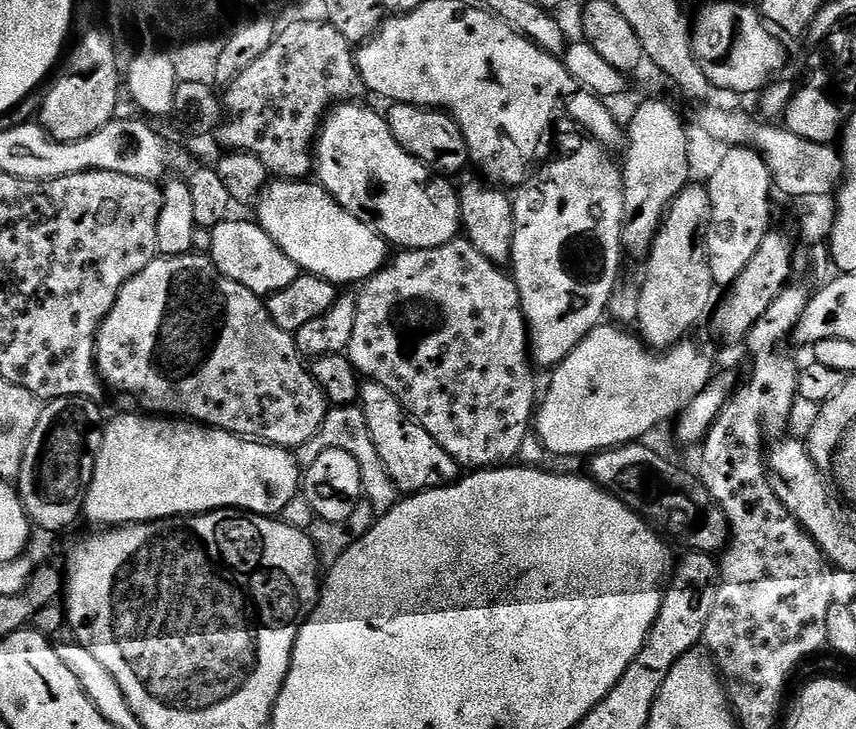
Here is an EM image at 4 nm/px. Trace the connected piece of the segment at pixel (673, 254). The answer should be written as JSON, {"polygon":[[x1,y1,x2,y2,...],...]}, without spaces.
{"polygon":[[689,183,673,197,670,206,664,211,664,220,646,257,648,265,644,268,644,281,640,284,640,297,636,300,639,335,653,350,679,344,704,315,709,315,713,307,714,285,702,243,707,226,707,187,703,183]]}

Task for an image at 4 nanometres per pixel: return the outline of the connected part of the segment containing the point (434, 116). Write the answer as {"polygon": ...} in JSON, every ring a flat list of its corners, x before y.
{"polygon":[[393,103,386,119,390,126,390,134,396,144,402,146,406,154,410,154,421,165,429,164,433,173,460,172,469,167,466,138,462,138,462,130,456,125,456,119,438,108,424,108,422,105]]}

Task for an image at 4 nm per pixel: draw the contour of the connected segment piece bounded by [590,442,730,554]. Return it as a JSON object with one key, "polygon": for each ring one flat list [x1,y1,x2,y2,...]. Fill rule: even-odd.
{"polygon":[[637,442,635,444,623,444,617,448,607,448,605,452,595,453,591,457,592,472,591,479,595,480,602,488,608,489,612,495,635,512,640,513,653,528,661,533,673,536,676,540,681,540,685,549,693,552,706,552,709,554,723,553,728,547,730,539,728,534,728,523,722,514,722,510,710,498,710,494,704,488,699,475,683,472,680,468,675,468,668,460,663,460,652,448,647,448,647,443]]}

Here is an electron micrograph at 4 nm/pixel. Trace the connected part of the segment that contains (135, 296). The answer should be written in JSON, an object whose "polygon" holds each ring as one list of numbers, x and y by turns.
{"polygon":[[195,251,183,252,181,256,157,255,156,259,146,266,134,278,130,278,122,286,114,306,104,316,96,335,96,371,105,385,117,388,128,396,133,396,141,404,143,411,148,414,171,414,176,418,184,418,208,425,210,428,221,428,224,432,233,432,236,436,251,438,266,444,276,444,280,448,295,450,302,442,310,442,314,434,322,426,329,410,329,402,322,394,318,382,314,382,305,357,298,350,296,337,293,333,274,326,274,318,270,318,267,303,261,297,254,295,246,286,226,278,216,269,216,263,207,255]]}

